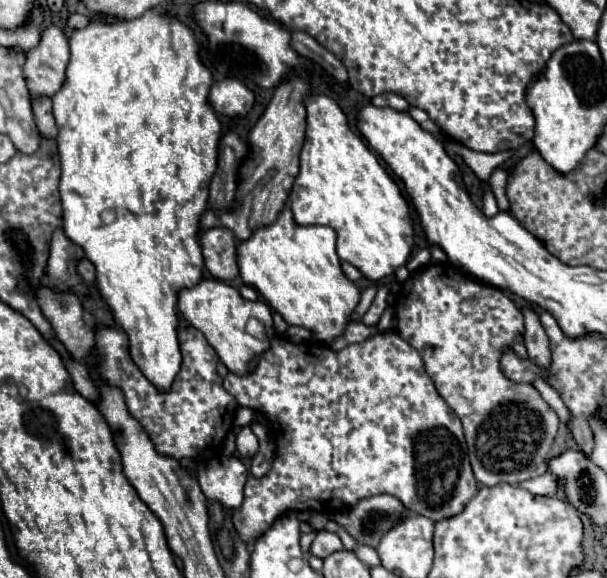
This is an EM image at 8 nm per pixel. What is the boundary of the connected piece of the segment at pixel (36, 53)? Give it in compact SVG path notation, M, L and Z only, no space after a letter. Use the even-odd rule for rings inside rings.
M49 26L43 30L39 46L25 54L27 60L23 66L23 76L31 96L53 98L65 84L65 72L71 56L65 34L59 28Z

